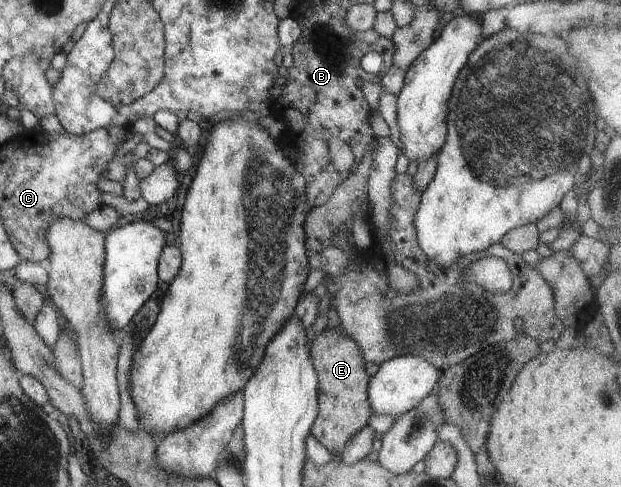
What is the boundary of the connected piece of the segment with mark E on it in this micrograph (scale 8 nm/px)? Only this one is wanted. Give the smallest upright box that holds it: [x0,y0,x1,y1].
[310,326,374,454]

